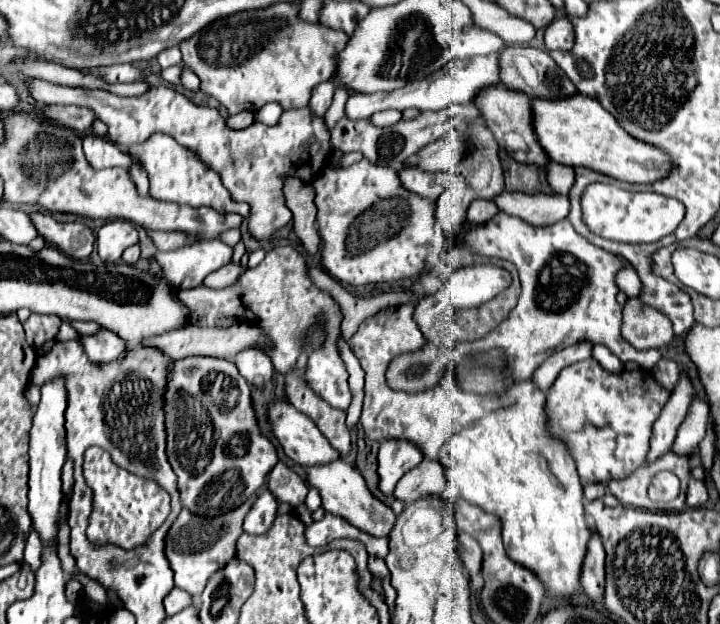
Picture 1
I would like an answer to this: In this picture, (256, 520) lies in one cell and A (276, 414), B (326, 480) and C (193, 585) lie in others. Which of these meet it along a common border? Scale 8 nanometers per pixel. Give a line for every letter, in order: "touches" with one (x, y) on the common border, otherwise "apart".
A: apart
B: apart
C: touches (246, 514)

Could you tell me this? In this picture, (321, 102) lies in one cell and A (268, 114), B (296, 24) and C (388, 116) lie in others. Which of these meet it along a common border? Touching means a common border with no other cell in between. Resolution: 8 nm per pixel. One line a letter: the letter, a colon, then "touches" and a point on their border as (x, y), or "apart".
A: apart
B: touches (316, 86)
C: apart

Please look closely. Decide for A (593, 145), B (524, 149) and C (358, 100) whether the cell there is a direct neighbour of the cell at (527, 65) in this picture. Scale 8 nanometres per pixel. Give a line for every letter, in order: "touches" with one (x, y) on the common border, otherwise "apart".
A: touches (555, 99)
B: touches (517, 91)
C: touches (499, 69)

